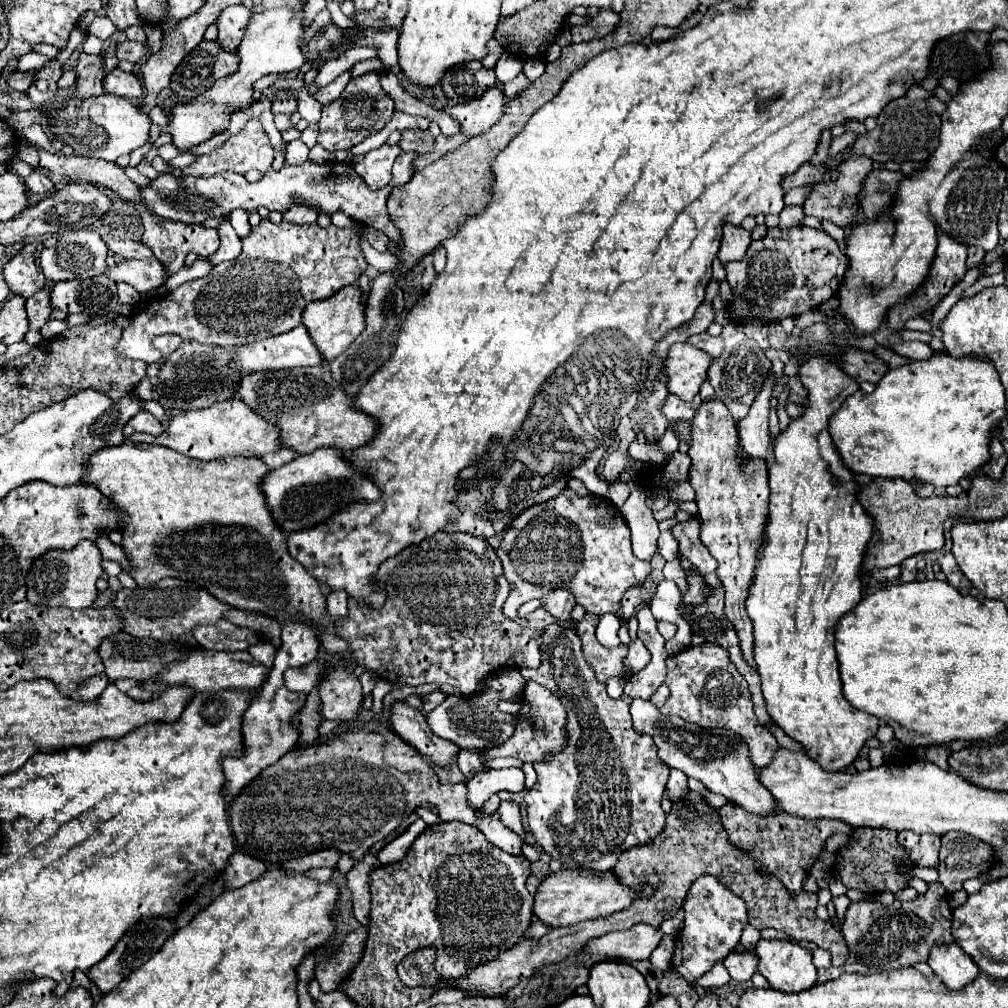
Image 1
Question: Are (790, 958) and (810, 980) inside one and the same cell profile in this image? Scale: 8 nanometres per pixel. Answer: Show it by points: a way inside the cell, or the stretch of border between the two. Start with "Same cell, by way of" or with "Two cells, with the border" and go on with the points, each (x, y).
Same cell, by way of (800, 969)

